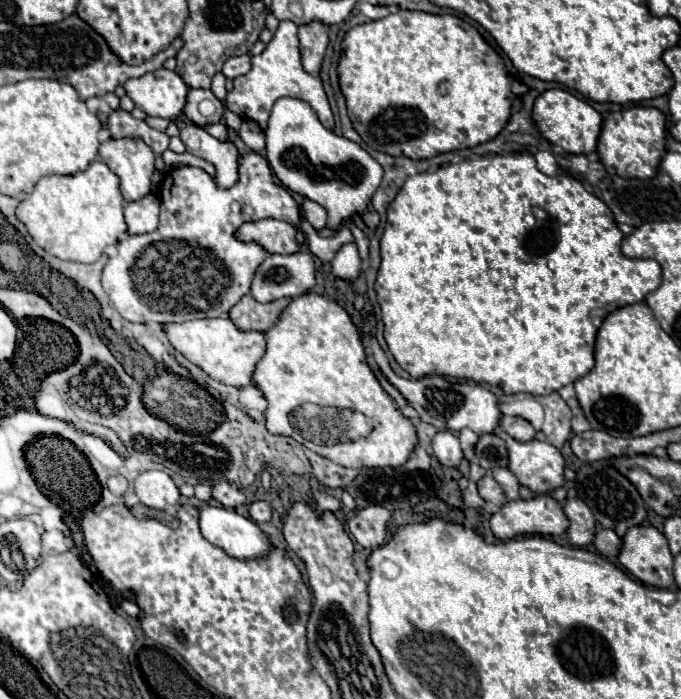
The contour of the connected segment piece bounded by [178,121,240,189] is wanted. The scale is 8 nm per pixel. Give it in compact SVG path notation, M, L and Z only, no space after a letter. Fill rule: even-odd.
M178 123L180 127L180 139L186 145L186 151L212 163L216 169L216 185L220 189L230 189L238 183L238 159L240 153L234 143L230 141L220 141L206 133L198 125L188 125L188 123Z

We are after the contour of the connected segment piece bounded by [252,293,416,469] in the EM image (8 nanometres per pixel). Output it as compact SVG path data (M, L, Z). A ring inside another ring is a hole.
M316 293L296 297L288 303L288 307L284 307L278 321L264 333L264 337L266 353L258 361L252 373L252 381L268 403L264 411L268 433L288 435L318 455L350 469L398 467L408 461L416 447L416 429L406 417L398 413L394 401L388 397L364 361L366 353L360 343L360 333L350 315L338 303ZM306 401L322 407L360 411L370 417L372 433L368 437L360 437L358 441L338 443L334 447L314 445L312 441L306 441L302 435L298 435L288 421L288 415Z

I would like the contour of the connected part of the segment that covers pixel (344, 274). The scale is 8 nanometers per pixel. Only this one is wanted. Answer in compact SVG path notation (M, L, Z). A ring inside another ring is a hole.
M346 243L340 247L332 261L332 273L344 281L352 281L360 273L360 255L356 243Z

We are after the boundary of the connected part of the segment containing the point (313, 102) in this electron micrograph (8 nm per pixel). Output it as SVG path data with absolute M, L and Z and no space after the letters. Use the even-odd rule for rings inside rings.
M280 21L272 41L266 45L266 49L252 57L252 69L246 75L240 75L234 79L234 89L226 95L226 107L234 111L236 115L242 115L246 119L256 121L262 129L266 129L270 109L276 99L280 97L294 97L306 101L314 111L320 123L324 127L332 129L334 127L334 115L330 111L324 87L320 77L308 75L302 65L300 65L300 49L298 49L298 35L296 35L296 25L292 21Z

